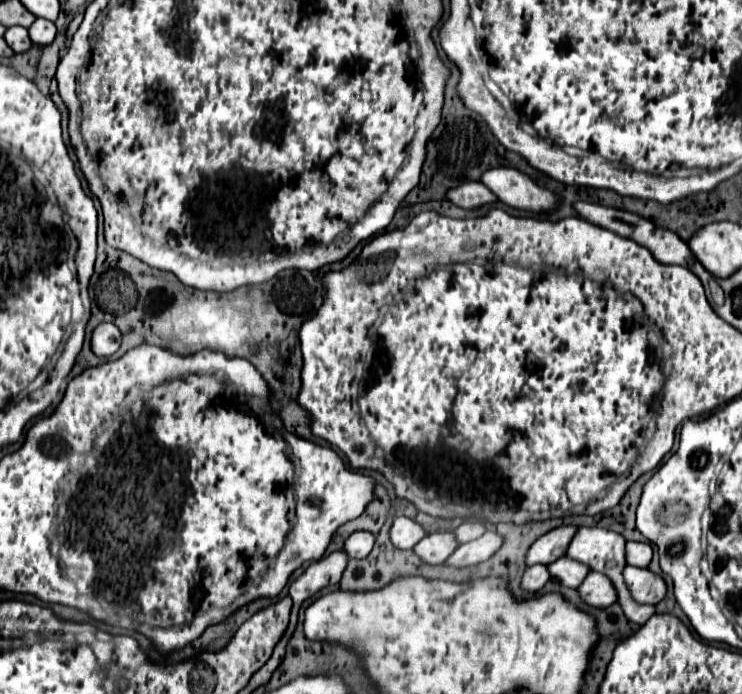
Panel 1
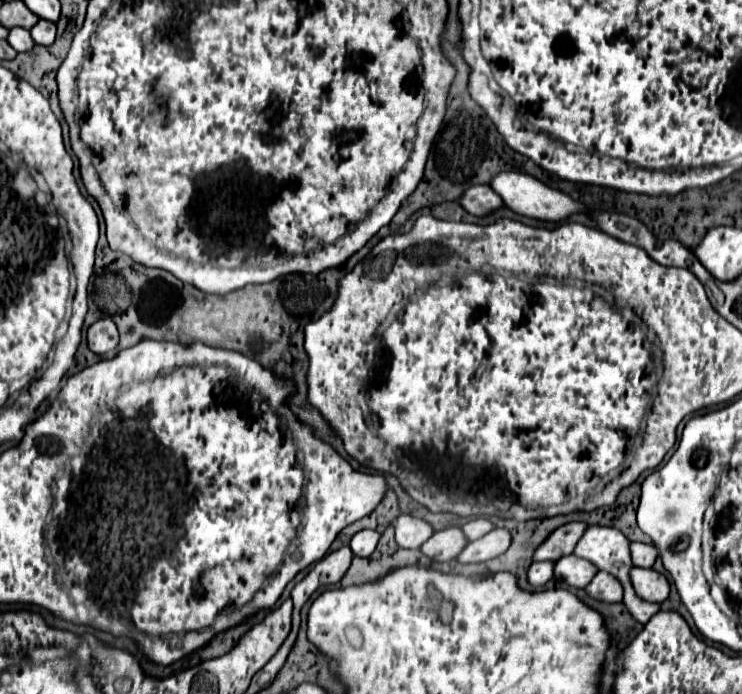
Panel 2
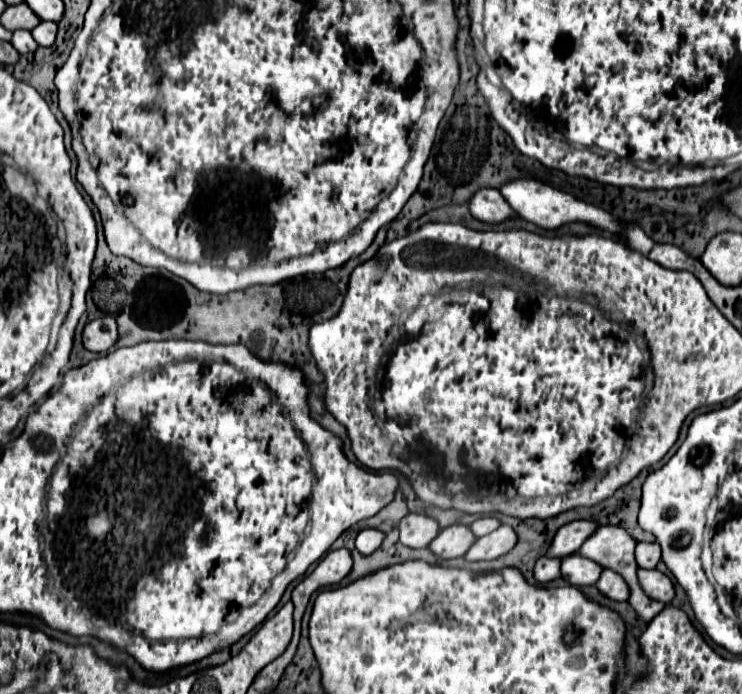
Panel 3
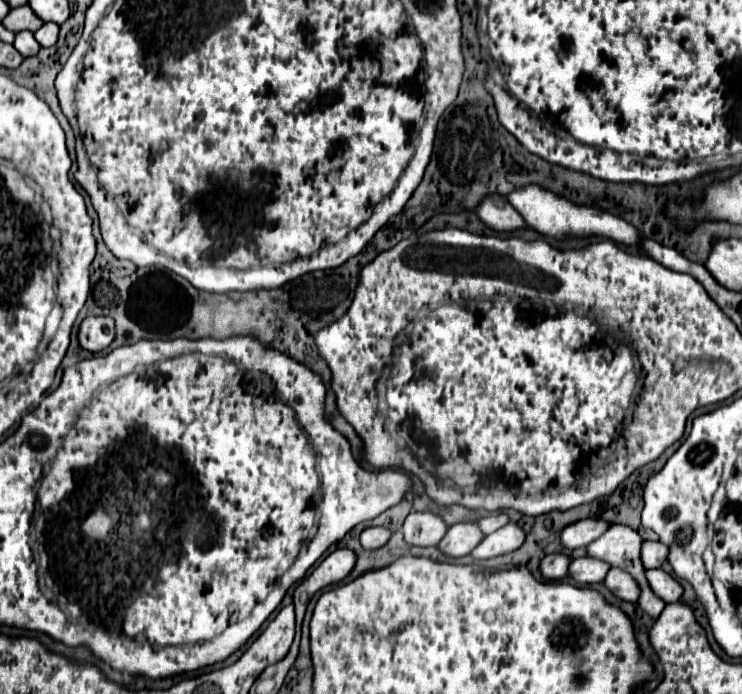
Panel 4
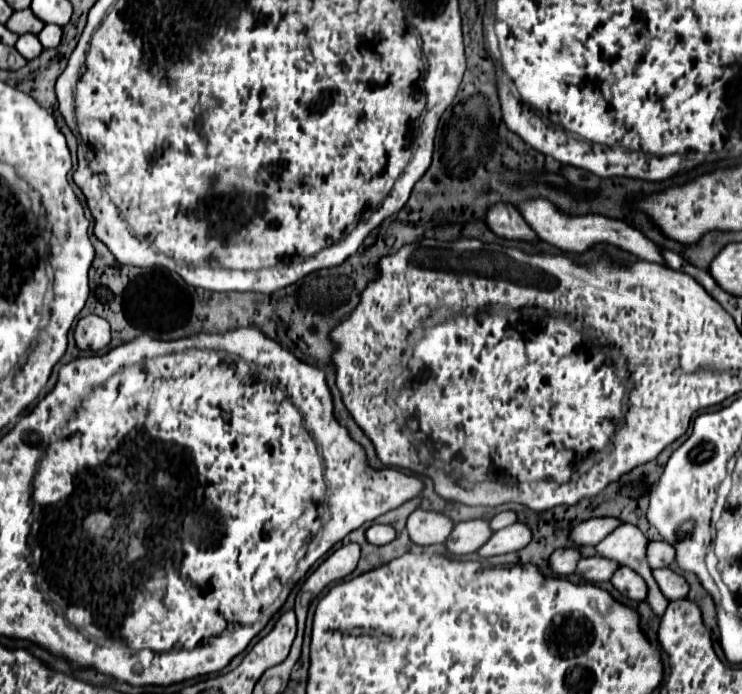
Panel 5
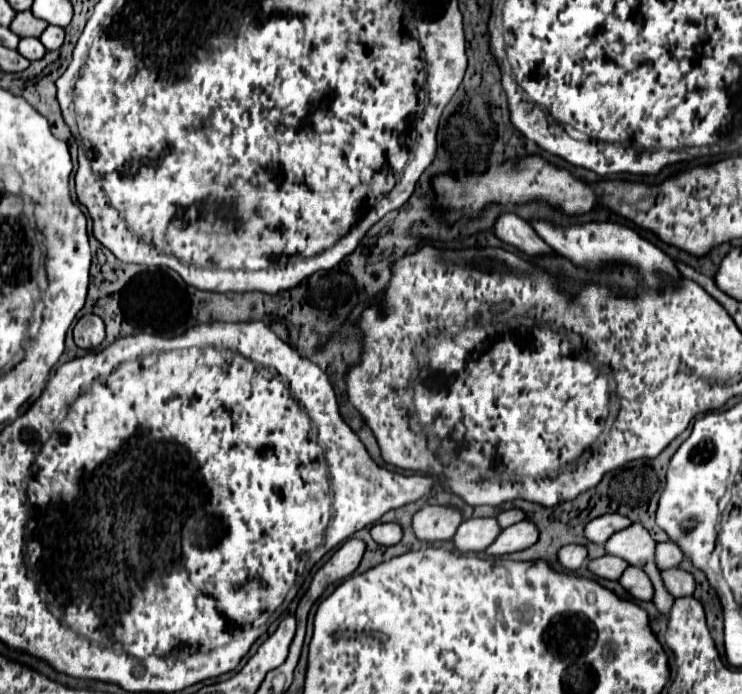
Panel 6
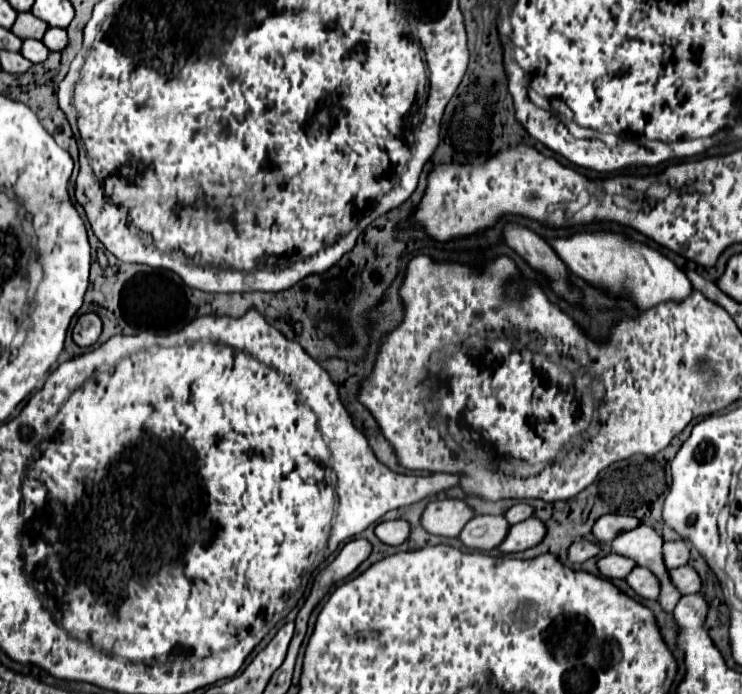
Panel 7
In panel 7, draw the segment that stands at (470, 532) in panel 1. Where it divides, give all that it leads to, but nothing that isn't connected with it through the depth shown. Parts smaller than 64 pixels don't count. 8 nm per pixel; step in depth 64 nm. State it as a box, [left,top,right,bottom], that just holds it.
[504,504,534,524]

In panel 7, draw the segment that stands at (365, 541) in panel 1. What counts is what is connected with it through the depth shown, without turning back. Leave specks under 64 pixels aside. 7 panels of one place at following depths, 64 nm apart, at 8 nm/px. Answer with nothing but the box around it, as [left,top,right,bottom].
[374,520,410,546]

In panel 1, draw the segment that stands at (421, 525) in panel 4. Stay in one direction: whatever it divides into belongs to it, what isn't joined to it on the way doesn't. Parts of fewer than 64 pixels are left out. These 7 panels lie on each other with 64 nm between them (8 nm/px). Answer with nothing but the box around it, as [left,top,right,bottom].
[390,516,426,550]

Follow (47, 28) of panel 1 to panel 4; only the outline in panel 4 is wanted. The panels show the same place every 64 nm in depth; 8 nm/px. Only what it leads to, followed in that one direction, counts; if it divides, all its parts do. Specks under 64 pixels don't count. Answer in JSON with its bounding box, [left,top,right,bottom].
[34,22,58,46]

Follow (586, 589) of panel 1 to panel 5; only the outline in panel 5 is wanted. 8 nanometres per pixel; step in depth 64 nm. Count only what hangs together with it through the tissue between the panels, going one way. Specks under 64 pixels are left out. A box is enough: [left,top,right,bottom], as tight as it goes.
[612,568,646,602]

